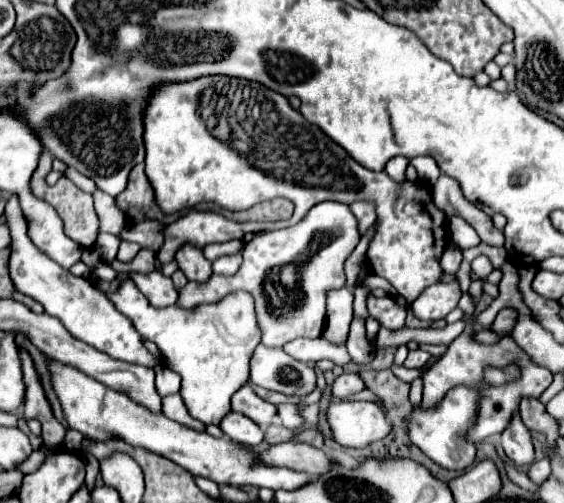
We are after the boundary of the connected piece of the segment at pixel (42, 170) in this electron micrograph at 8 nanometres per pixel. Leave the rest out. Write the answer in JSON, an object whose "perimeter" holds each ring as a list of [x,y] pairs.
{"perimeter":[[[45,151],[43,157],[39,159],[39,167],[35,171],[35,177],[31,179],[31,189],[35,191],[35,195],[47,203],[51,203],[57,211],[57,215],[63,219],[65,223],[65,233],[67,237],[71,237],[73,241],[77,241],[81,247],[93,247],[95,239],[97,239],[97,227],[99,227],[99,219],[95,215],[95,209],[93,209],[93,201],[91,201],[91,195],[83,193],[79,187],[75,187],[67,177],[61,177],[53,187],[49,187],[45,183],[45,175],[51,171],[51,153]]]}

